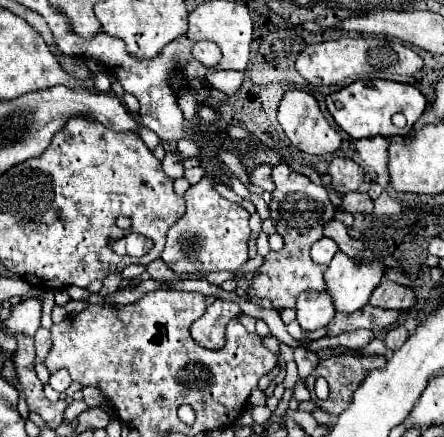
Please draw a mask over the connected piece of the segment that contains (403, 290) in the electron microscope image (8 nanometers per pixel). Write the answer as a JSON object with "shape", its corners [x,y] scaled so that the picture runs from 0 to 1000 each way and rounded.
{"shape":[[[867,638],[858,652],[849,652],[849,661],[840,666],[831,698],[840,703],[858,703],[858,707],[899,707],[912,712],[935,693],[935,675],[921,657],[894,652],[890,643]]]}

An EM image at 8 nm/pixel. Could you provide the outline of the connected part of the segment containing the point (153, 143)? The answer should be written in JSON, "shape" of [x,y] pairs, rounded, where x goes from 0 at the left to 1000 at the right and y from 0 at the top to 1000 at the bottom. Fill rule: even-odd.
{"shape":[[[313,286],[313,300],[309,300],[309,304],[313,304],[313,314],[322,318],[322,327],[327,327],[336,341],[349,341],[349,336],[363,327],[363,318],[358,318],[340,295],[327,295],[322,286]]]}

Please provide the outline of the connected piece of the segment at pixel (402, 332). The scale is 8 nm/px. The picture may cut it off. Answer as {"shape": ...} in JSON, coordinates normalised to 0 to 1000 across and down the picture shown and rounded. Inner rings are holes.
{"shape":[[[890,744],[890,748],[881,748],[881,753],[872,757],[872,767],[867,767],[867,789],[872,789],[881,803],[894,803],[894,799],[912,785],[917,771],[921,771],[917,753],[912,753],[908,744]]]}

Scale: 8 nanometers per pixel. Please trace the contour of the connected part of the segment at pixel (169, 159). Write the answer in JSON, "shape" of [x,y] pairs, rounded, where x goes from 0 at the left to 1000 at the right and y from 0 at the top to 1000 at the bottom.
{"shape":[[[376,346],[376,355],[372,355],[372,364],[363,368],[363,378],[367,378],[367,396],[372,396],[385,414],[412,405],[412,378],[408,378],[408,359],[403,359],[399,350]]]}

